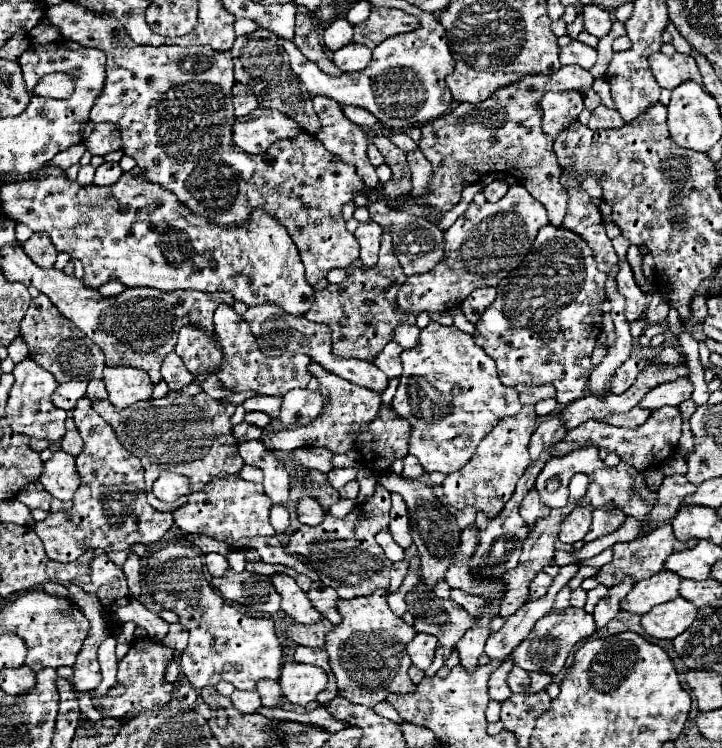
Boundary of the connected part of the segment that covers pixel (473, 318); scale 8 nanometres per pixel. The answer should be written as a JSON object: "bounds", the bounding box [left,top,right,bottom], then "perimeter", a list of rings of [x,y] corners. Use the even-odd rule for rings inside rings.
{"bounds":[459,287,495,323],"perimeter":[[[483,287],[483,289],[473,291],[473,295],[469,295],[469,299],[465,299],[459,309],[467,317],[467,321],[477,323],[481,319],[483,311],[493,303],[493,299],[495,299],[495,289],[493,287]]]}

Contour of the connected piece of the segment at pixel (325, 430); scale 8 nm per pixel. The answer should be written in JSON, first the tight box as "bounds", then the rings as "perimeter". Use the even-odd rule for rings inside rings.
{"bounds":[263,361,381,453],"perimeter":[[[313,361],[309,363],[309,373],[319,379],[319,393],[323,397],[321,415],[305,427],[273,431],[271,435],[263,437],[263,443],[273,451],[277,449],[293,451],[299,447],[325,447],[333,453],[345,453],[353,449],[353,431],[357,431],[357,427],[365,427],[365,423],[369,423],[373,415],[377,415],[381,405],[381,395],[377,395],[375,391],[365,391],[363,387],[357,387],[353,383],[347,383],[341,377],[325,371],[319,363],[313,363]]]}

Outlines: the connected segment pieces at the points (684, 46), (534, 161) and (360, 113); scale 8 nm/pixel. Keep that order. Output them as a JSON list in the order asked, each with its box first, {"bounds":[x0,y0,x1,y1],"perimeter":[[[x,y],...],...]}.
[{"bounds":[667,23,693,55],"perimeter":[[[671,23],[667,25],[667,31],[671,31],[671,35],[673,35],[673,47],[675,47],[679,53],[685,53],[685,55],[691,55],[691,53],[693,53],[693,45],[687,43],[685,39],[681,39],[681,35],[677,35],[677,31],[671,27]]]},{"bounds":[419,65,593,227],"perimeter":[[[567,65],[553,75],[527,75],[513,87],[495,91],[489,99],[463,109],[463,103],[451,115],[437,117],[421,127],[419,149],[433,165],[433,181],[425,195],[425,205],[433,207],[437,215],[451,211],[467,185],[479,181],[485,173],[507,173],[543,203],[549,215],[549,223],[559,227],[567,209],[567,195],[559,183],[561,167],[553,151],[553,139],[543,133],[539,107],[545,91],[587,91],[593,85],[593,75],[577,65]]]},{"bounds":[341,105,379,127],"perimeter":[[[341,105],[345,117],[349,121],[353,121],[355,125],[361,125],[361,127],[375,127],[379,125],[377,119],[373,119],[373,115],[369,115],[369,111],[361,109],[361,107],[353,107],[353,105]]]}]

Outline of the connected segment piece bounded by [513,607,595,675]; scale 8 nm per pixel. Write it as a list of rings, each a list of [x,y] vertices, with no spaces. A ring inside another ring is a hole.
[[[569,607],[563,613],[549,613],[535,623],[527,639],[517,647],[517,651],[513,651],[513,663],[525,671],[541,671],[541,673],[557,675],[563,669],[573,645],[593,633],[595,633],[593,615],[585,613],[583,609]]]

